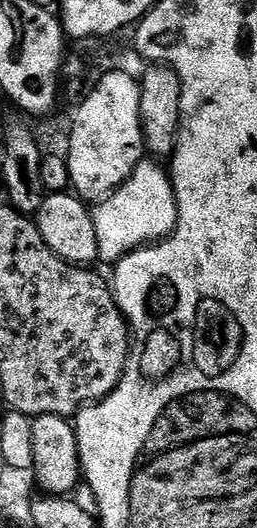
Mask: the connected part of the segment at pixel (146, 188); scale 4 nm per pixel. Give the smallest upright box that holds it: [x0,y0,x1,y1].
[94,159,179,262]

